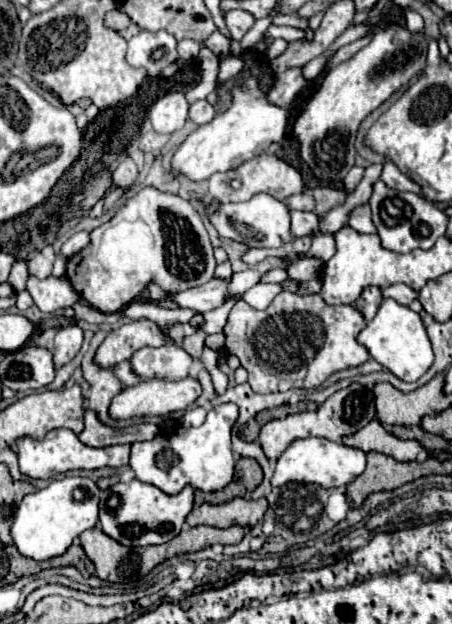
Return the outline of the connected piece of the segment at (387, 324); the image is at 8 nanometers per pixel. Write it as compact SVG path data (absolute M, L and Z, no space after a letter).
M386 298L380 304L376 316L358 334L358 342L368 348L370 356L374 360L378 360L384 368L388 368L390 372L394 372L398 378L402 378L406 382L416 382L434 362L432 344L430 344L430 338L426 334L426 328L422 324L420 316L416 312L412 312L410 308L398 304L392 298Z

